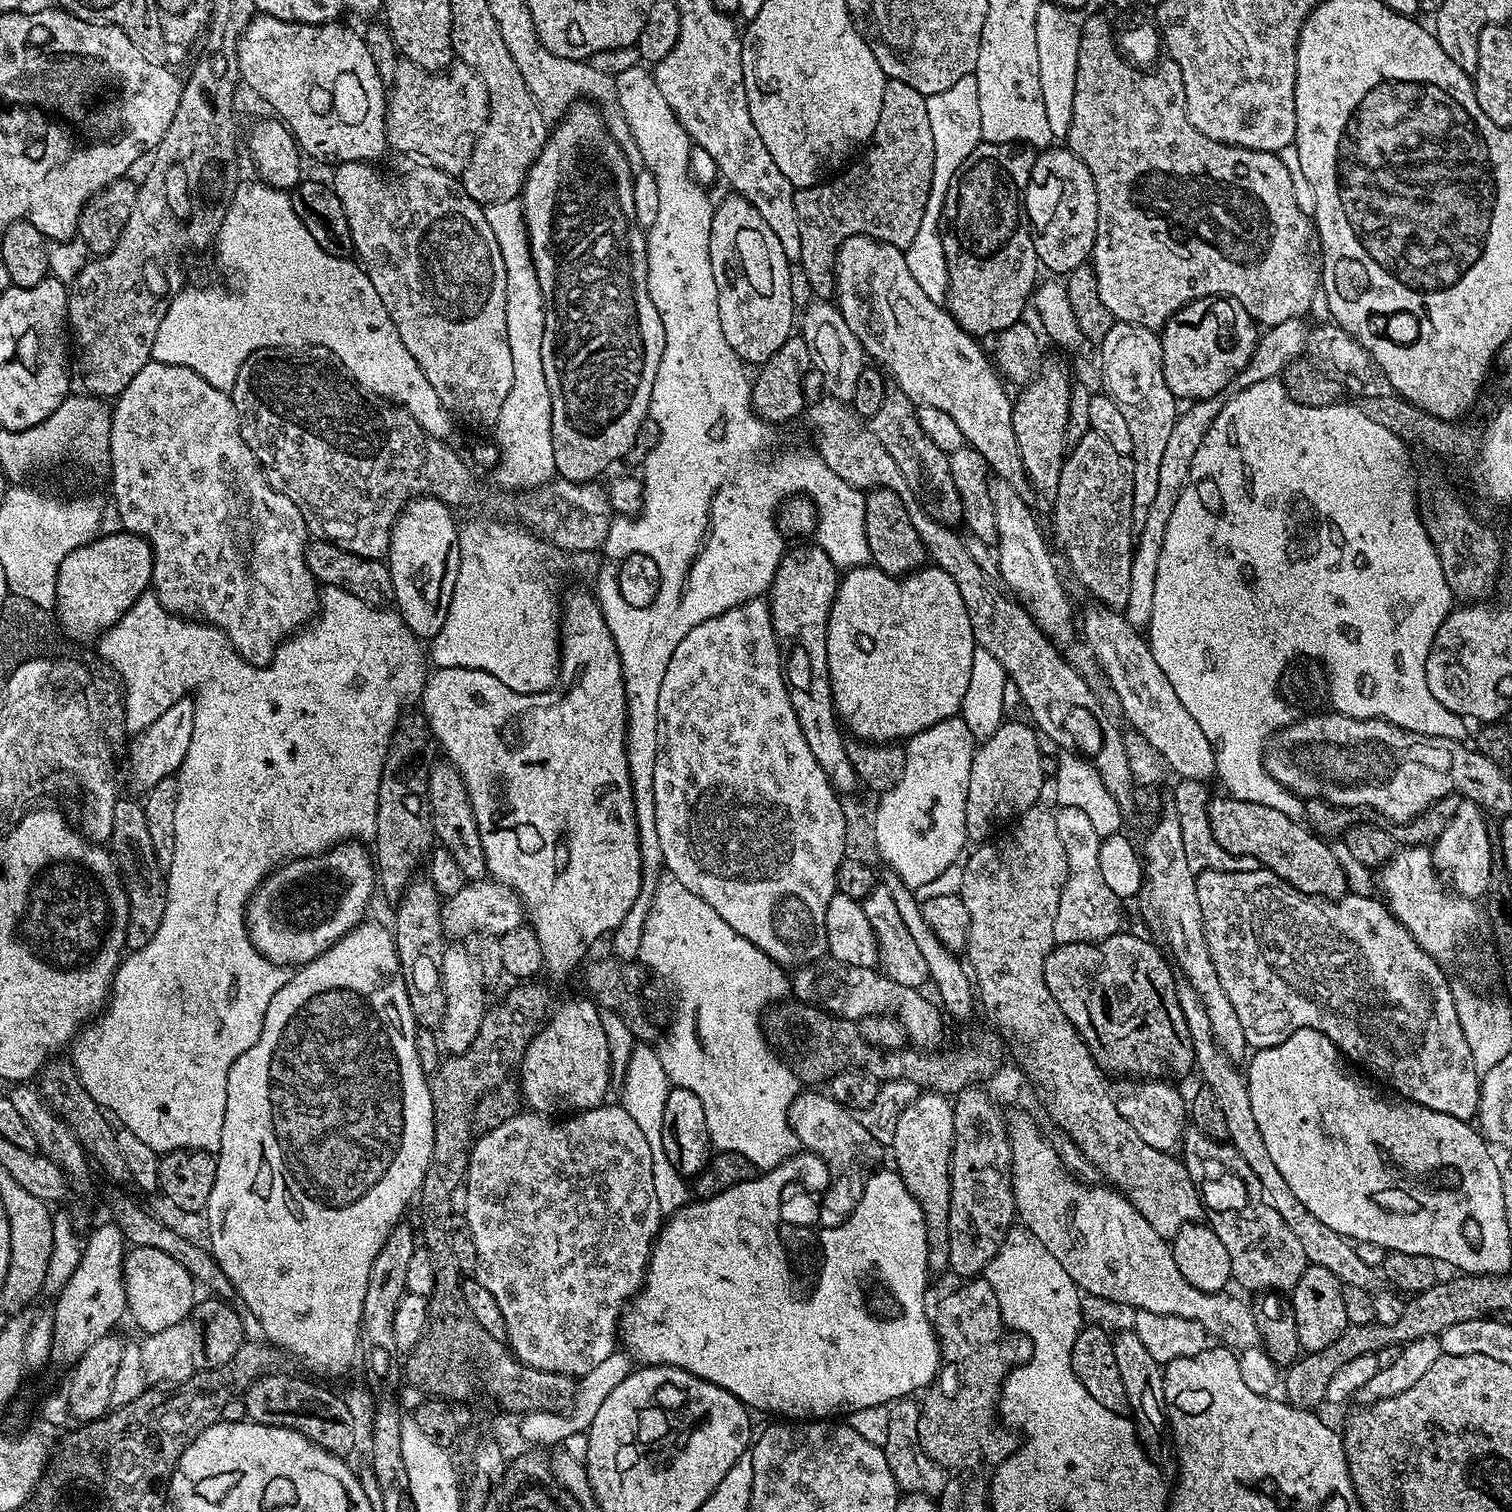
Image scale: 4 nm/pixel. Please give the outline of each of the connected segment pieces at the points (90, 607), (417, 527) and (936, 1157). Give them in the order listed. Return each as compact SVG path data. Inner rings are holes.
M115 530L109 536L97 535L86 546L66 556L58 571L58 610L72 636L93 636L104 624L112 624L120 613L130 610L138 598L149 591L152 582L152 544L133 532Z
M434 496L408 501L396 520L386 563L393 580L395 607L415 636L431 638L442 630L460 565L460 533L449 505Z
M921 1091L898 1118L890 1156L896 1159L895 1171L922 1206L928 1231L928 1267L933 1273L948 1268L948 1215L950 1214L950 1162L954 1146L954 1104L947 1095Z

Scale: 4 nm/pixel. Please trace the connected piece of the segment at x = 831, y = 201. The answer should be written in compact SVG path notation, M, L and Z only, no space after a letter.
M885 79L882 114L862 155L864 157L857 164L849 163L843 171L825 179L823 183L794 191L798 235L802 238L802 254L798 267L804 271L804 276L812 287L813 297L828 298L833 295L836 286L836 255L842 242L846 242L846 238L869 236L903 250L910 246L910 242L914 242L914 234L918 234L918 226L922 226L922 214L926 210L927 195L930 194L934 171L934 139L933 131L930 130L925 96L918 94L914 86L906 86L906 82Z

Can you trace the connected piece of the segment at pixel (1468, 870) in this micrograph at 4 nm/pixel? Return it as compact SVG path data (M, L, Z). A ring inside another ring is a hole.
M1467 798L1461 799L1458 806L1458 814L1454 814L1454 818L1450 818L1450 826L1446 826L1446 830L1442 830L1442 834L1436 839L1436 843L1431 845L1432 860L1436 863L1437 872L1447 881L1451 891L1455 892L1457 896L1480 898L1488 890L1488 883L1490 882L1491 842L1487 828L1490 824L1487 819L1484 819L1486 819L1486 813L1483 808L1479 808L1473 800Z

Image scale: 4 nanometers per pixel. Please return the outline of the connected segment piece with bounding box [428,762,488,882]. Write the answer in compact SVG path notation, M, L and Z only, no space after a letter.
M447 762L433 763L428 770L428 787L430 808L434 813L434 831L439 847L454 854L462 874L466 874L469 882L485 879L488 876L486 850L478 830L474 806L470 802L470 794L466 790L466 782L460 777L460 771Z

